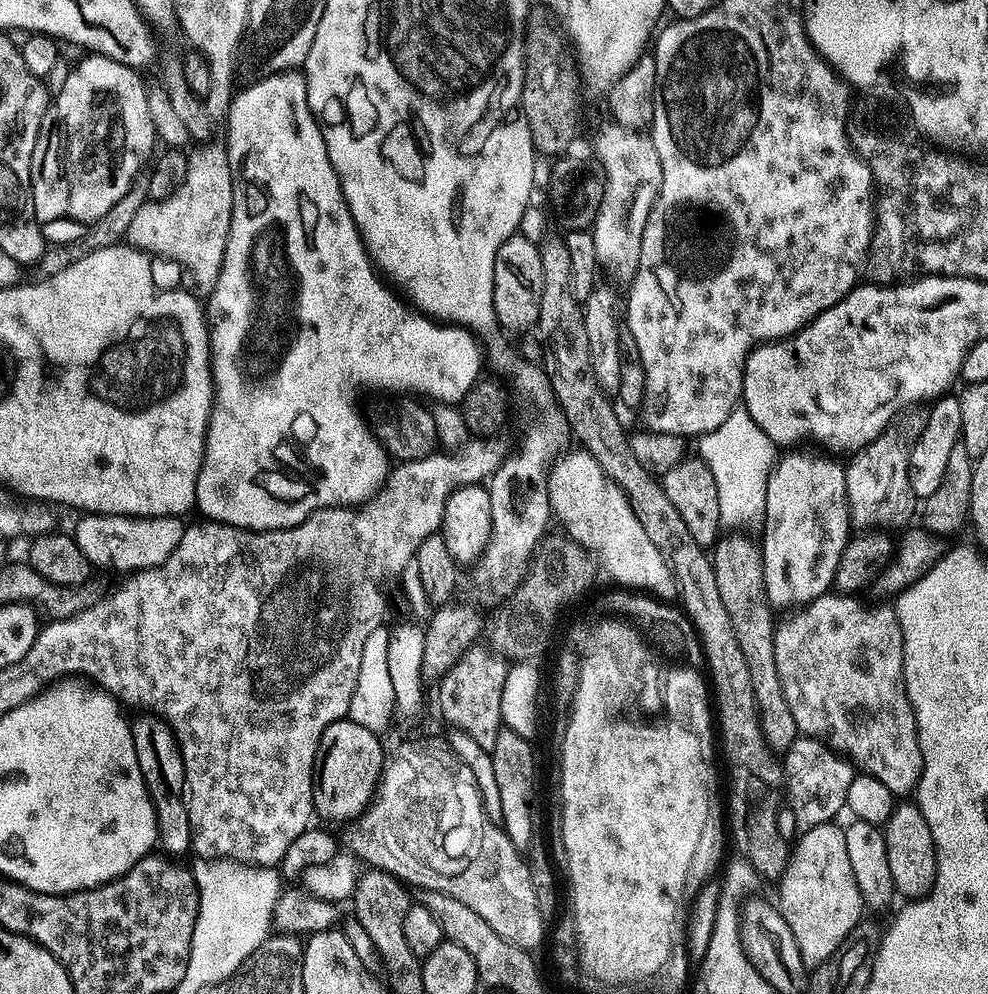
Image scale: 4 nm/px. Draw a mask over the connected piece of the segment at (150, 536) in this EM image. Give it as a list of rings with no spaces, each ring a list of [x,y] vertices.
[[[89,512],[79,517],[74,539],[78,550],[86,554],[93,566],[116,566],[126,574],[138,572],[142,568],[157,568],[164,564],[170,554],[182,542],[186,524],[175,516],[115,516],[101,512]]]

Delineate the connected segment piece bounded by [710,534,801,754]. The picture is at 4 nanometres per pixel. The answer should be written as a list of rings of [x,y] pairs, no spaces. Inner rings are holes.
[[[724,534],[711,549],[710,559],[722,606],[726,606],[726,614],[730,614],[730,626],[734,626],[738,646],[742,646],[742,654],[746,657],[764,740],[773,752],[783,754],[801,733],[790,711],[790,702],[786,702],[782,678],[778,678],[778,662],[774,662],[774,634],[778,624],[772,621],[774,609],[768,603],[764,585],[764,553],[761,545],[757,541],[755,544],[748,534]]]

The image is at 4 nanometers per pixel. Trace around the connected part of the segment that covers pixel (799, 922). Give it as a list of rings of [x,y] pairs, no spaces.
[[[829,822],[803,829],[799,833],[800,841],[791,845],[784,873],[778,881],[778,907],[794,934],[794,942],[798,942],[805,966],[828,960],[866,912],[858,882],[854,882],[850,857],[846,855],[846,834],[838,825]]]

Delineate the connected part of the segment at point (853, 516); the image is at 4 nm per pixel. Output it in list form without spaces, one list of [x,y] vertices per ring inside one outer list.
[[[918,414],[913,420],[897,419],[885,428],[884,433],[865,448],[860,449],[847,461],[846,494],[848,519],[860,530],[892,530],[899,524],[907,525],[912,515],[917,515],[918,498],[910,490],[908,459],[910,450],[924,429],[924,416]]]

